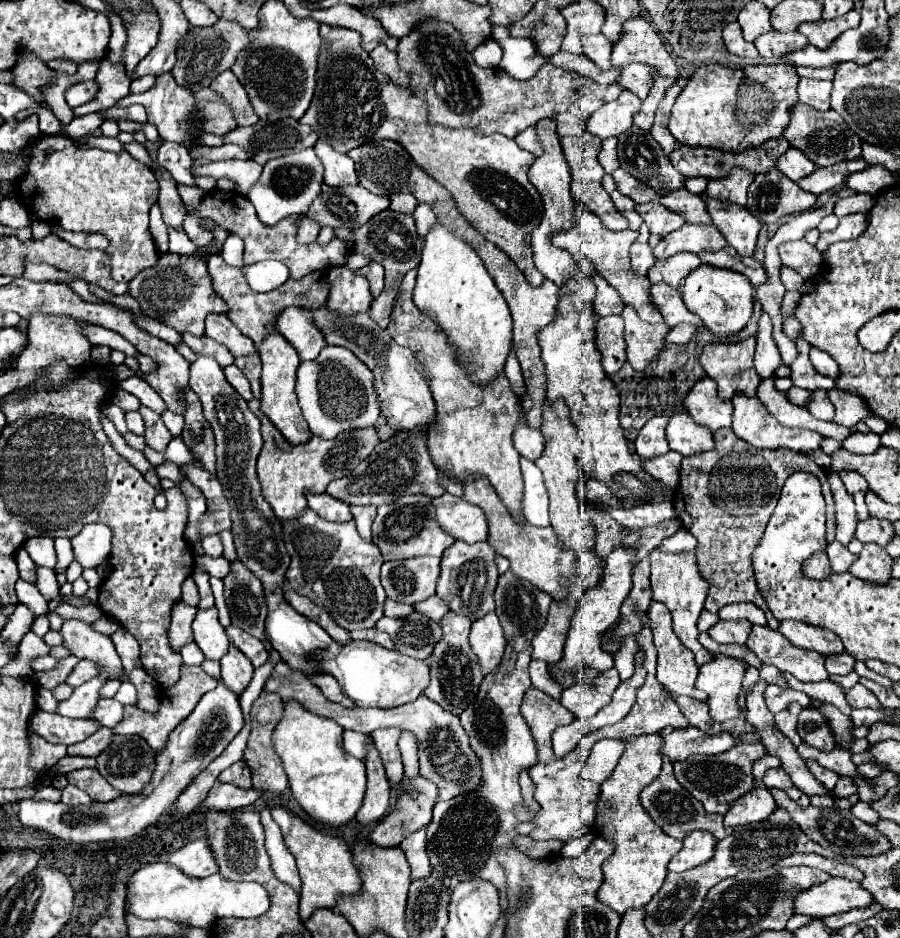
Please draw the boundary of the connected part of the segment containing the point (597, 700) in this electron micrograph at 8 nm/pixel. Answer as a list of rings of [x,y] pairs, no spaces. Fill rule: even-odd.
[[[578,682],[562,692],[560,702],[578,718],[590,718],[604,708],[615,690],[594,690],[588,682]],[[601,693],[601,694],[600,694]],[[608,695],[608,696],[606,696]]]

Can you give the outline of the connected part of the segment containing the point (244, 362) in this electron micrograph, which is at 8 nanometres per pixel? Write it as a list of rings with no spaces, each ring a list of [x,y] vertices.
[[[254,354],[254,356],[240,356],[240,358],[236,358],[234,364],[236,364],[236,366],[244,372],[244,376],[250,380],[252,392],[254,392],[254,396],[260,400],[260,370],[262,370],[260,356],[258,356],[258,354]]]

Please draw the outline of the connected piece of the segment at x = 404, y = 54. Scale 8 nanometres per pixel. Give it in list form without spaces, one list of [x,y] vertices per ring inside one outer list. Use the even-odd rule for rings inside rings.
[[[428,20],[418,24],[412,34],[400,38],[398,66],[410,76],[410,90],[426,102],[428,122],[446,128],[472,128],[480,134],[504,134],[514,138],[518,132],[534,126],[542,118],[554,118],[558,134],[580,134],[588,118],[606,102],[620,96],[618,84],[600,86],[586,76],[556,68],[546,62],[530,80],[514,80],[500,68],[476,66],[466,52],[462,36],[450,24]]]

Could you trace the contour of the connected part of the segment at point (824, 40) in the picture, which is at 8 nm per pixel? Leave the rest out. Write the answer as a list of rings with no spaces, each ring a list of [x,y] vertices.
[[[854,8],[846,16],[834,20],[818,20],[814,24],[800,24],[798,32],[802,32],[812,46],[826,50],[842,32],[856,28],[860,24],[860,12]]]

